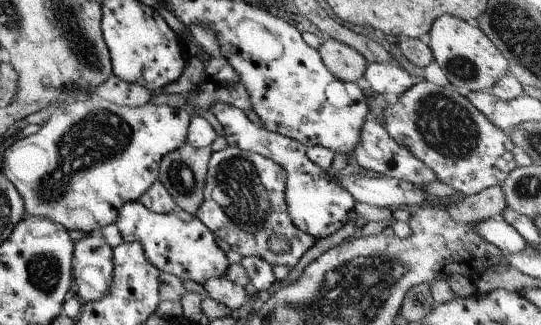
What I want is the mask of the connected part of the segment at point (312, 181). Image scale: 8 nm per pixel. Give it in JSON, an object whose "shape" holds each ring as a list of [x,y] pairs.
{"shape":[[[215,103],[209,112],[223,128],[228,146],[267,157],[285,171],[286,185],[283,199],[285,199],[287,215],[293,226],[297,227],[299,231],[311,235],[317,241],[335,233],[345,225],[348,221],[347,214],[353,210],[355,203],[353,197],[337,181],[333,181],[325,170],[310,163],[305,156],[306,149],[297,141],[256,127],[249,122],[241,110],[231,107],[231,105]]]}

